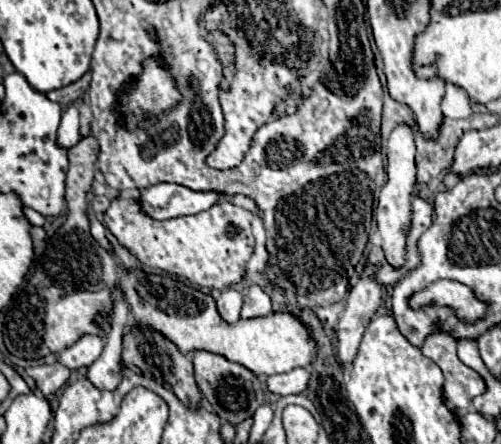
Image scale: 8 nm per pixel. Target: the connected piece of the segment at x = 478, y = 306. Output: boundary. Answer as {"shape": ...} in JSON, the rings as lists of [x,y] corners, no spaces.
{"shape":[[[437,281],[429,285],[425,291],[419,291],[411,297],[411,307],[423,307],[427,303],[437,303],[451,307],[457,317],[473,323],[475,319],[481,319],[485,315],[485,303],[479,301],[473,291],[467,285],[461,285],[457,281]]]}

